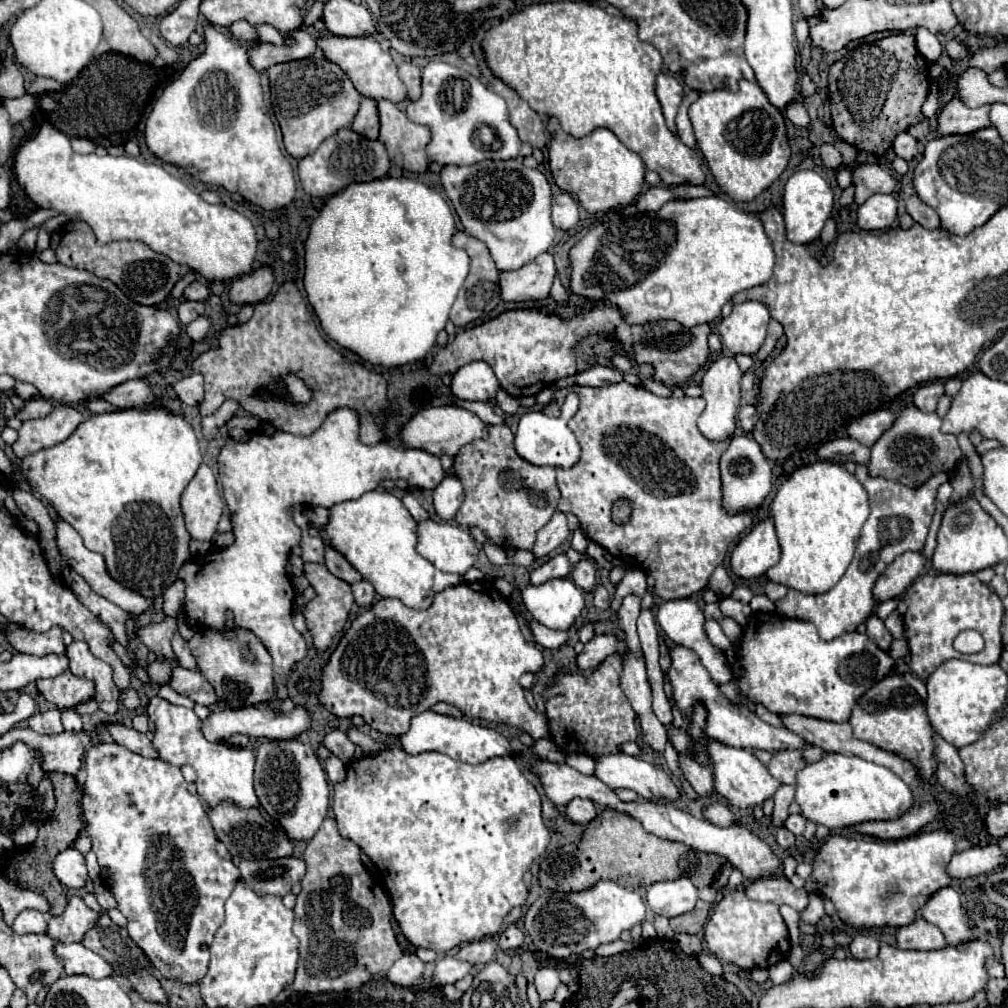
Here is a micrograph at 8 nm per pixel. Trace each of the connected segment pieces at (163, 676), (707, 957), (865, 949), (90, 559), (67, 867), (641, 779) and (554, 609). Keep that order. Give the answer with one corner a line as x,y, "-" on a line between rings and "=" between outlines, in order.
157,659
157,661
153,661
151,665
147,665
147,675
149,675
149,679
151,679
153,683
157,683
157,685
165,685
165,683
169,681
169,673
171,673
171,669
173,669
173,663
=
703,949
703,951
697,955
697,959
699,959
701,967
703,967
707,973
717,973
717,975
721,975
721,973
723,973
719,959
717,959
717,957
713,957
709,951
705,951
705,949
=
857,935
851,941
849,951
855,959
873,959
879,953
879,941
871,935
=
57,519
57,521
55,521
55,541
57,541
57,547
59,547
59,553
61,553
63,561
65,561
73,571
77,571
77,573
91,585
91,589
93,589
97,595
101,595
101,597
105,597
107,601
119,605
121,609
131,611
131,613
137,613
137,615
145,613
145,609
151,607
153,601
145,601
145,597
141,597
139,593
133,593
133,591
125,589
121,583
113,581
113,579
109,577
109,573
105,573
105,561
103,561
103,557
101,557
99,553
95,553
95,551
89,551
89,549
83,545
81,535
79,535
67,521
63,521
63,519
=
67,847
65,851
61,851
55,861
53,861
53,871
57,875
57,879
71,889
79,889
85,885
87,881
87,865
85,865
85,857
75,849
75,847
=
625,753
605,755
595,759
595,775
607,783
611,789
631,789
643,799
653,801
679,801
681,791
673,781
673,775
659,765
647,763
641,757
631,757
=
551,579
539,587
527,585
521,589
525,609
541,625
567,631
583,611
583,591
571,579

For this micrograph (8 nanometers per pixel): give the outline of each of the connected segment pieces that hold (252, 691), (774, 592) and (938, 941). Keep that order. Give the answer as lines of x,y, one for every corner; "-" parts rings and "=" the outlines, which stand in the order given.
239,629
235,639
225,639
223,633
207,631
203,639
191,637
189,649
197,659
199,673
213,685
217,699
227,703
227,707
243,709
257,703
267,703
273,697
273,661
269,651
253,633
=
767,583
765,585
765,595
771,599
771,601
779,601
781,597
787,595
787,587
785,585
779,585
779,583
=
917,919
913,925
901,927
897,931
897,947
899,949
915,949
915,951
933,951
943,949
945,937
939,927
927,923
925,919

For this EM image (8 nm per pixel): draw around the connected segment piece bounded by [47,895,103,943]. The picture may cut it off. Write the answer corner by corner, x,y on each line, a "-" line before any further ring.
79,895
69,897
65,911
59,917
49,919
47,935
61,943
73,943
81,941
83,935
99,921
103,913
89,909

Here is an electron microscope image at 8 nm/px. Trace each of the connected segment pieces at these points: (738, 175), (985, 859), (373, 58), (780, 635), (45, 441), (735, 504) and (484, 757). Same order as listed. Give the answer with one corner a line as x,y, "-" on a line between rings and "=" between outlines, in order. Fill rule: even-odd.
739,81
737,91
701,93
689,107
697,145
713,173
719,189
735,203
753,201
785,171
791,159
791,147
785,131
783,113
769,103
757,83
=
993,843
993,845
971,847
961,853
955,853
947,871
953,879
967,879
967,877
991,873
997,867
999,869
1003,867
1001,865
1001,849
997,849
997,843
=
323,37
317,41
317,45
323,49
325,57
337,63
343,73
351,79
355,89
369,97
369,99
389,99
393,103
401,103
407,97
407,87
397,75
397,65
389,51
385,51
377,39
373,37
=
753,613
751,615
737,655
743,665
743,673
735,671
731,683
719,685
725,697
733,697
733,701
743,701
743,695
745,695
749,701
763,703
769,711
777,715
801,713
807,717
821,717
825,721
837,721
837,723
847,721
855,701
867,689
871,689
875,683
887,677
893,667
893,659
889,657
889,653
873,645
873,641
869,641
867,635
853,631
853,633
843,633
841,637
833,641
823,641
817,635
817,629
813,623
799,621
799,619
787,619
777,613
=
71,405
55,407
47,417
25,421
19,429
19,439
13,443
13,453
17,457
27,457
41,449
63,443
81,423
85,415
=
735,435
721,457
721,479
725,493
725,509
737,513
741,509
763,505
771,491
771,467
759,443
747,435
=
425,711
425,713
415,715
411,719
409,731
405,735
401,735
399,741
401,741
401,747
405,749
405,753
409,753
409,755
419,755
425,751
437,751
437,753
449,755
451,759
471,763
471,765
489,761
493,757
509,755
509,743
497,731
481,727
479,723
471,723
469,719
453,719
447,715
439,715
435,711

